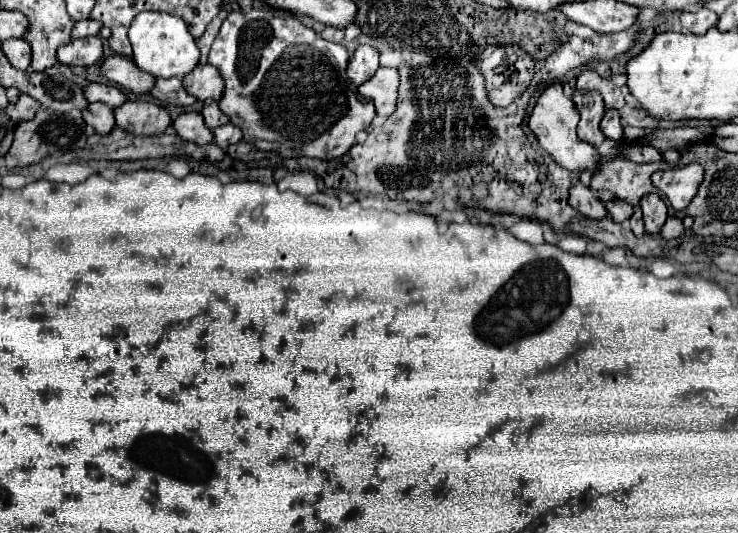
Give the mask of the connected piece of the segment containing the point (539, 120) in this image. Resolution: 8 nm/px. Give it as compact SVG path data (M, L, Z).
M550 83L540 93L532 115L528 117L528 127L536 135L538 143L546 149L546 153L556 157L556 163L560 163L564 169L570 171L582 171L582 169L596 169L600 161L600 153L594 145L588 145L578 139L576 135L578 125L578 109L574 109L574 101L564 93L564 87L560 83Z

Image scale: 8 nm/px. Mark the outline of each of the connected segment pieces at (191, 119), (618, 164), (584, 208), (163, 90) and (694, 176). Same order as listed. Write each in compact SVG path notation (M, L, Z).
M186 111L186 113L180 113L174 121L172 121L172 127L176 131L176 135L184 141L192 141L196 145L206 145L214 139L212 131L206 127L204 119L200 113L194 113L194 111Z
M614 159L600 165L592 175L592 191L610 191L616 199L622 199L630 205L640 205L640 199L646 195L646 185L650 185L650 175L662 169L662 163L632 163L628 159Z
M580 183L576 187L570 187L570 205L590 219L600 221L606 217L606 207L602 205L602 201Z
M172 77L172 79L158 79L154 89L152 89L152 95L156 99L160 99L162 103L168 103L168 105L180 105L180 107L188 107L192 105L196 99L192 95L188 95L182 87L182 81L178 77Z
M698 163L686 167L674 167L666 171L658 171L652 175L652 185L658 187L670 201L676 211L682 211L690 205L694 195L702 185L704 169Z

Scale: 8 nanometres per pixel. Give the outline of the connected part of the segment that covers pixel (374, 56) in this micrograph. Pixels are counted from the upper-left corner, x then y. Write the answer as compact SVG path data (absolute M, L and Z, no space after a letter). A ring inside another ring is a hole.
M360 45L360 47L356 47L356 51L352 53L352 57L348 61L346 77L354 85L362 85L376 73L376 69L378 69L378 51L370 45Z

